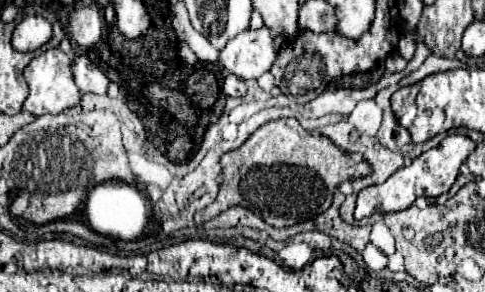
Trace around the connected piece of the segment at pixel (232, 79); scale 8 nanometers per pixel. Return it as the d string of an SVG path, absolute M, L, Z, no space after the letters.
M229 74L229 76L225 78L225 82L223 82L223 92L225 92L227 96L243 96L243 94L247 92L247 88L245 88L245 82L243 82L241 78Z

